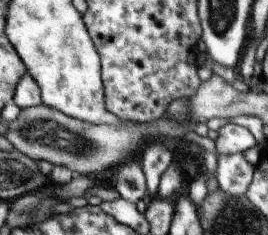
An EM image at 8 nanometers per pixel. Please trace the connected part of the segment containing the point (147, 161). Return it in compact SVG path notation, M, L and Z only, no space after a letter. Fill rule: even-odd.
M164 140L155 141L155 143L151 143L142 149L139 161L144 174L146 195L153 197L158 189L158 181L163 171L172 162L171 149L167 147Z

